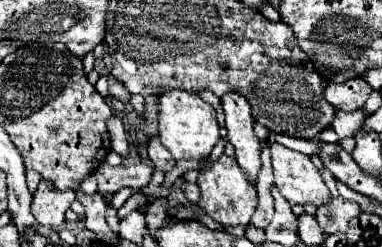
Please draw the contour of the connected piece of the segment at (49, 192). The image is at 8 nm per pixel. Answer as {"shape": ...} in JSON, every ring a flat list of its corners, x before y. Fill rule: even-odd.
{"shape":[[41,181,31,203,33,217,47,227,59,229,65,223,65,211,71,207,71,203,77,199,77,193,73,189,69,191,55,191,49,181]]}

